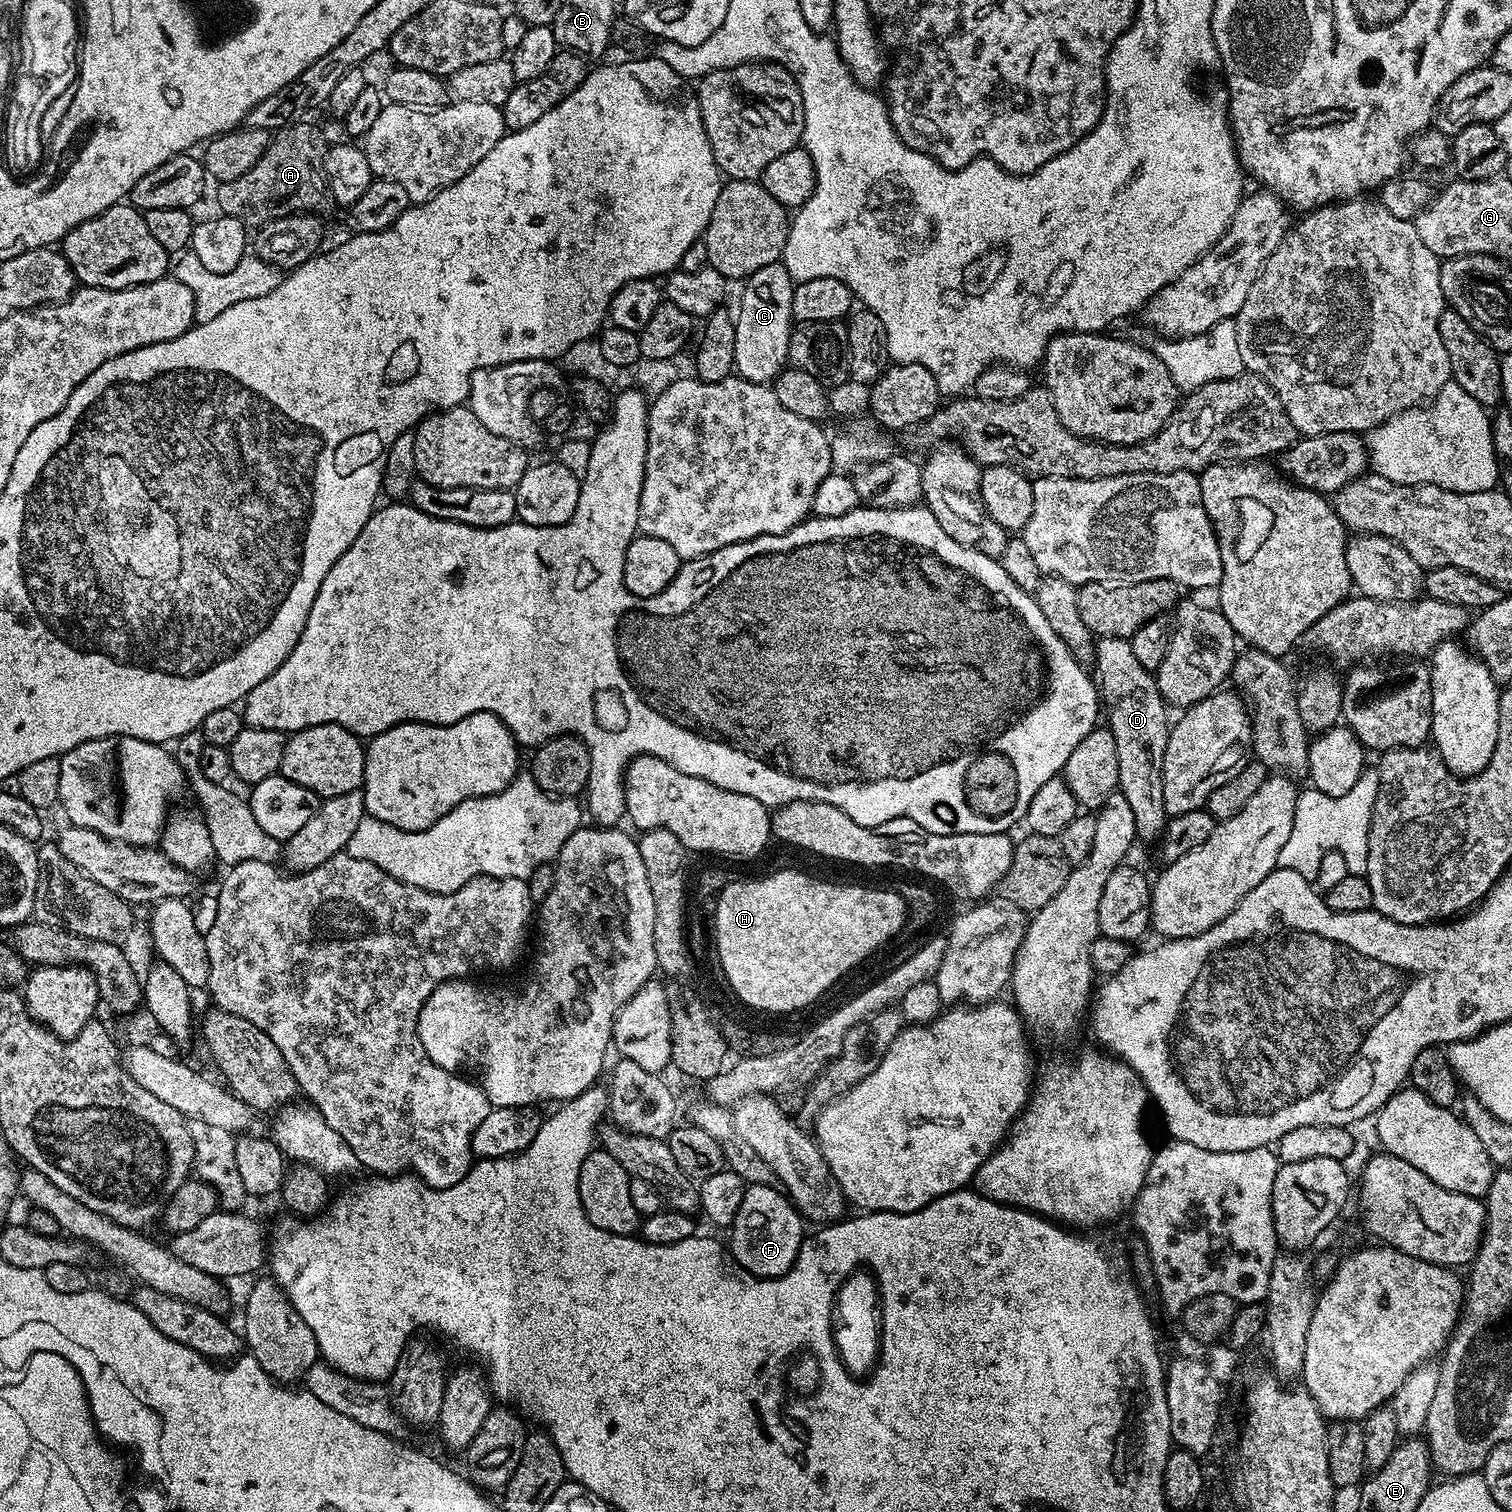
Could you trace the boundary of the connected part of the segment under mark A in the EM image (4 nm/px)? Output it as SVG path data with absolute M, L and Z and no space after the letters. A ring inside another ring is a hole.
M297 122L279 128L271 133L266 154L242 174L242 178L234 178L230 182L220 184L217 187L216 200L220 203L219 211L230 218L238 218L249 229L261 228L263 224L269 224L271 220L277 220L283 216L291 216L298 212L315 213L324 203L329 203L328 183L326 182L326 170L324 169L324 155L328 153L329 145L324 144L324 136L309 122Z

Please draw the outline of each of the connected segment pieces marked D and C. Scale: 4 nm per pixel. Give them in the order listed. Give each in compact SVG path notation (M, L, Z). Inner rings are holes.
M1099 637L1094 644L1095 664L1098 695L1106 716L1108 712L1106 727L1114 734L1114 742L1118 745L1118 790L1134 814L1137 837L1141 841L1159 841L1170 819L1162 802L1162 758L1170 731L1169 705L1158 690L1155 675L1139 664L1131 639Z
M783 263L762 266L753 276L743 281L744 293L740 296L740 313L735 313L736 341L734 342L735 371L744 380L755 384L775 381L789 363L788 347L792 337L792 289L794 281Z

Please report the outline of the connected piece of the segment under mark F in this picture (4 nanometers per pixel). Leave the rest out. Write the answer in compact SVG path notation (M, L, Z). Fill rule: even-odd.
M750 1184L745 1187L742 1207L738 1210L738 1218L732 1223L730 1235L732 1244L730 1251L740 1265L747 1272L753 1272L755 1276L767 1278L770 1276L785 1276L794 1266L794 1262L800 1253L800 1247L806 1235L805 1221L799 1212L796 1211L795 1204L788 1199L787 1195L779 1187L772 1184Z

